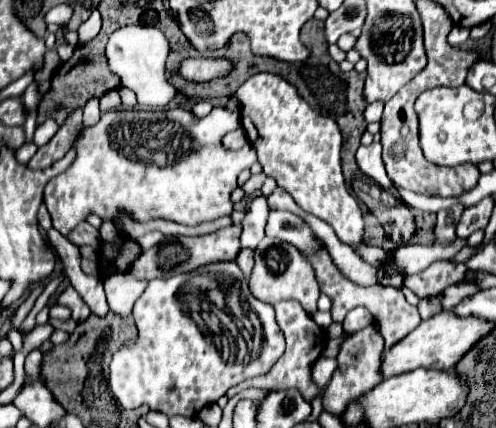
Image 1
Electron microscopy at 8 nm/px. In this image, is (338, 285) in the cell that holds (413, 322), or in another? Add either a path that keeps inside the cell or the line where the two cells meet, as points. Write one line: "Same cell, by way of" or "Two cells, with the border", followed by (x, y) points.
Same cell, by way of (386, 316)

